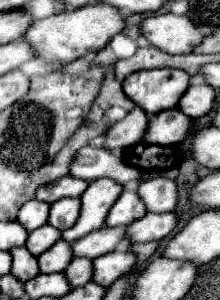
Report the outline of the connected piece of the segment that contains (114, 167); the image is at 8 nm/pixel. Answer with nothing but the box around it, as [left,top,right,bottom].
[70,147,142,185]

